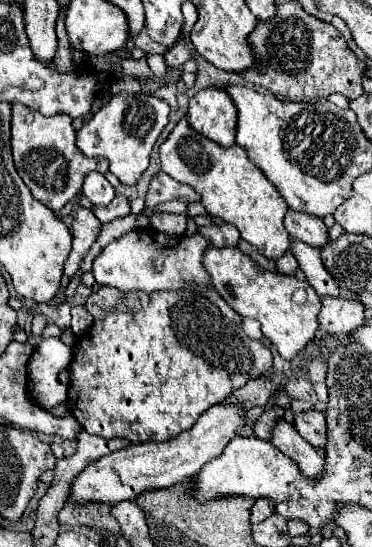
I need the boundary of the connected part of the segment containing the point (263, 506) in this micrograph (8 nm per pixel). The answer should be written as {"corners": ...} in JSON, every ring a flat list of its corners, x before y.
{"corners":[[260,497,254,501,252,509,252,523,258,523,258,521,264,521,266,517,270,517,274,513,274,501,272,499,266,499,266,497]]}

